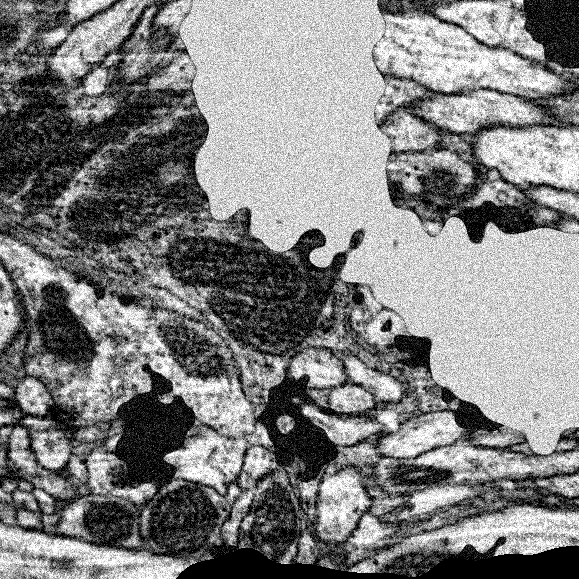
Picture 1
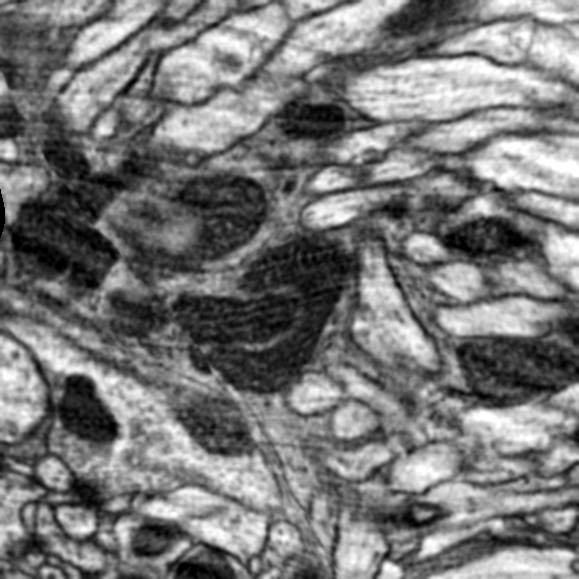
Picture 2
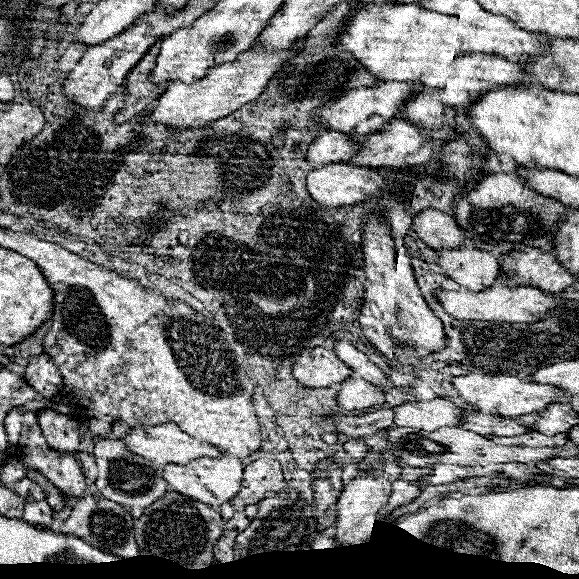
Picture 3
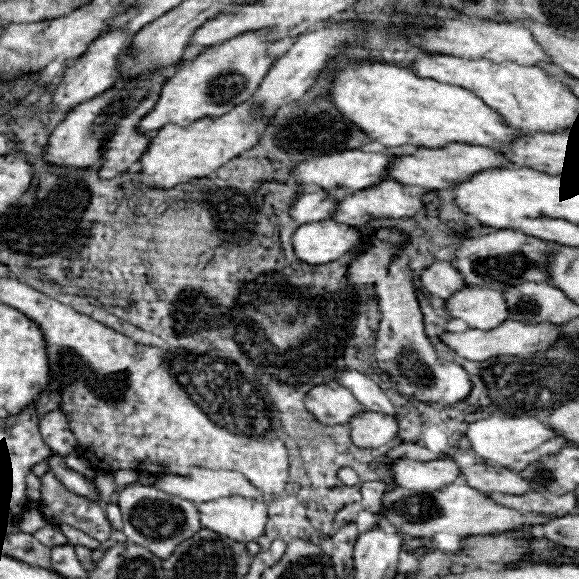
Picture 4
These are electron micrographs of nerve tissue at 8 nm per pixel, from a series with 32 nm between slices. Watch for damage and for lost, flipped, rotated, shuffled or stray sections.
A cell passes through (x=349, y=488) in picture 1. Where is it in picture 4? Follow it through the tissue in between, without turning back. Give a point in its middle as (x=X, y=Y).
(x=377, y=554)

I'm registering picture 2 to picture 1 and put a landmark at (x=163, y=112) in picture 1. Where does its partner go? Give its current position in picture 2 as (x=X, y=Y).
(x=169, y=168)

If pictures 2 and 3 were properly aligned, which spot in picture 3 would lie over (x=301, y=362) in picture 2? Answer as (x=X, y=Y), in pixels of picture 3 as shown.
(x=314, y=337)

